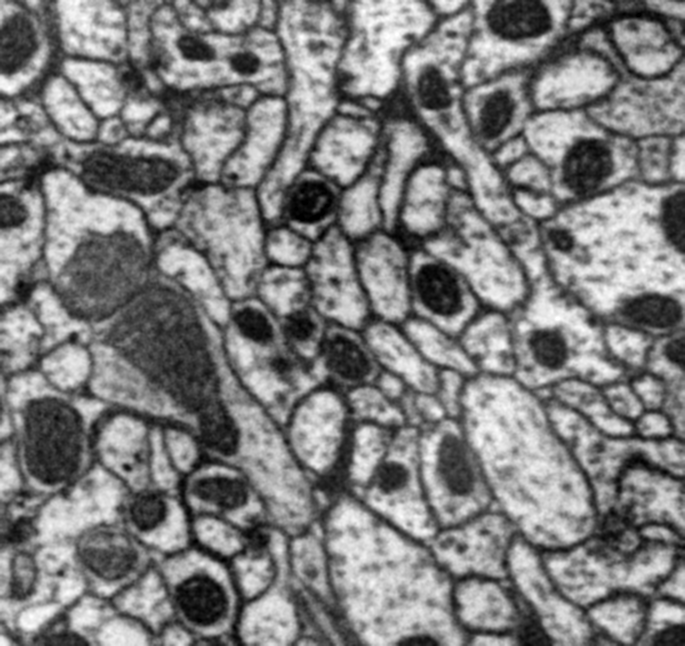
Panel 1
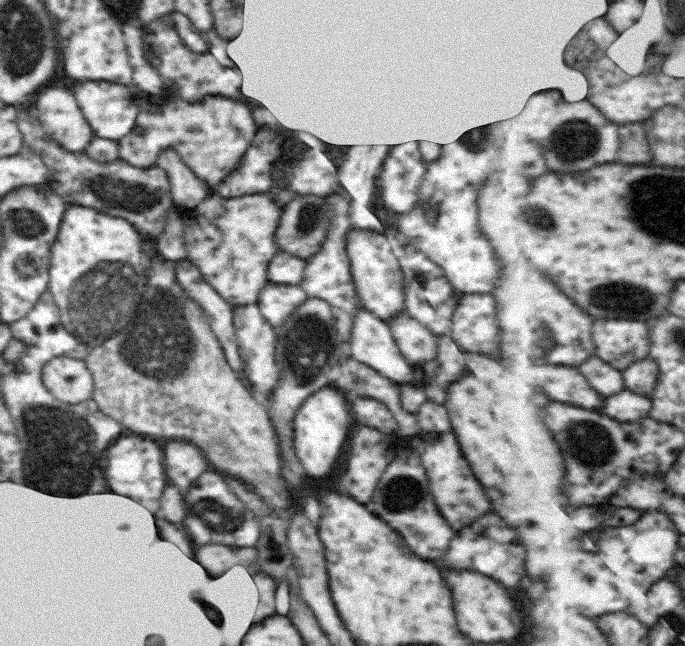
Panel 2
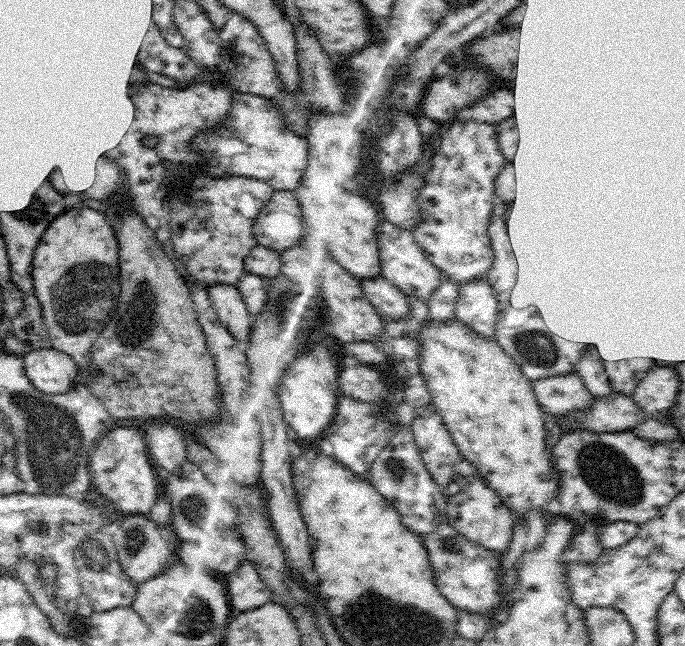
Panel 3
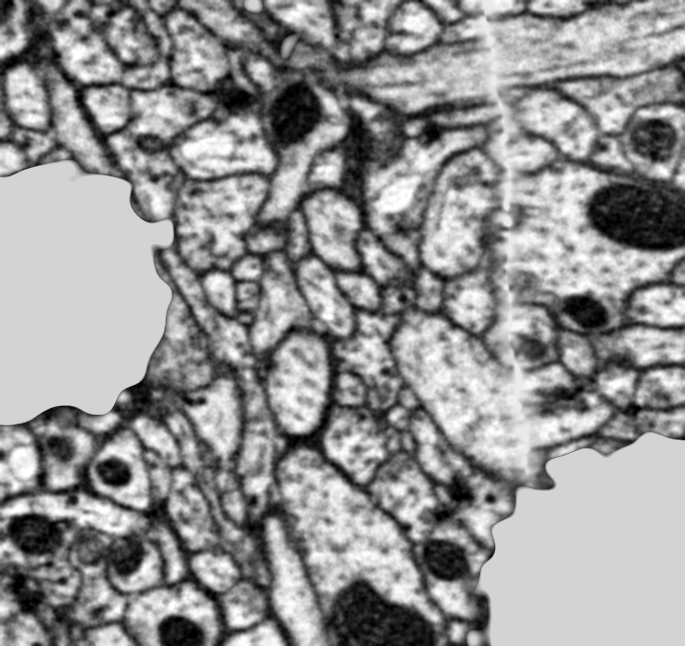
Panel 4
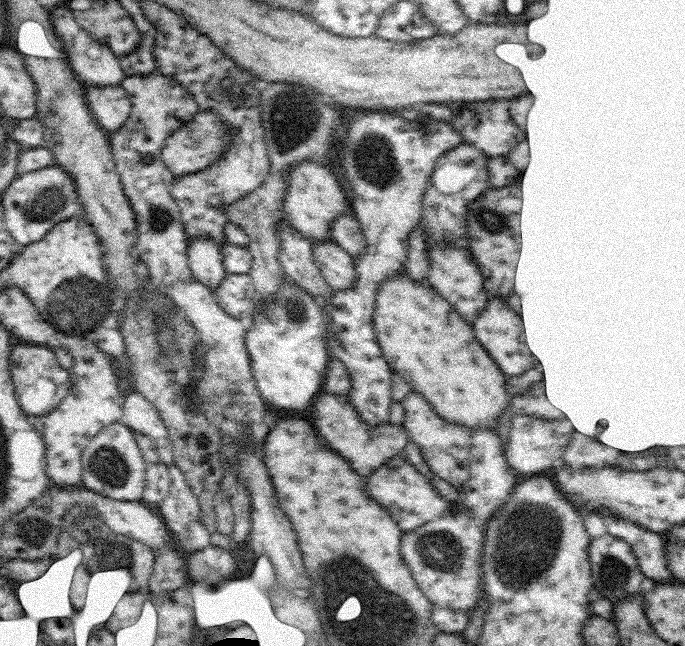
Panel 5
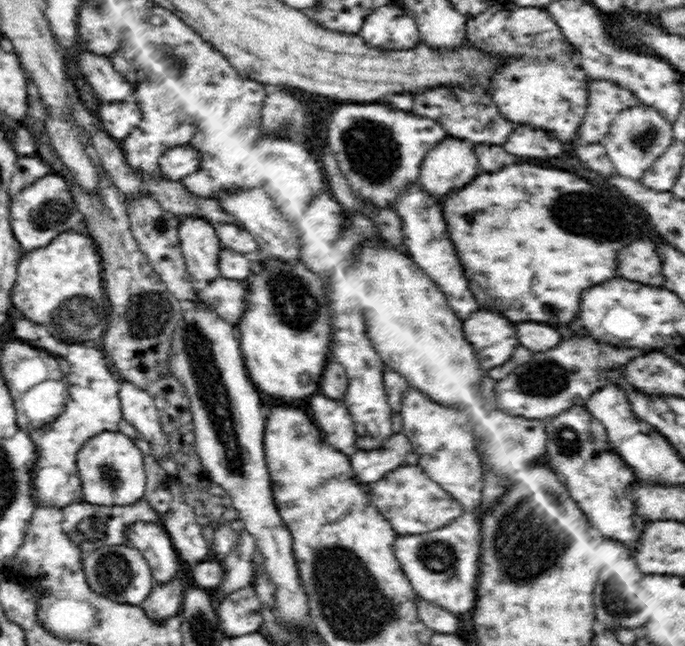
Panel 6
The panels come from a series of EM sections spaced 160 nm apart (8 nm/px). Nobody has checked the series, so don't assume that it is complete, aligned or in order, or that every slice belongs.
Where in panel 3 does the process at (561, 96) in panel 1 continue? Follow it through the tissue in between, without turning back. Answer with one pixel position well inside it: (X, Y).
(505, 103)

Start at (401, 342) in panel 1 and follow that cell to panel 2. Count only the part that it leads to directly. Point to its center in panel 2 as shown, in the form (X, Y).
(371, 341)

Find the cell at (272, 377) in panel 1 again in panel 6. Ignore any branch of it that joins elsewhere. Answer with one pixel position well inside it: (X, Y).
(201, 246)

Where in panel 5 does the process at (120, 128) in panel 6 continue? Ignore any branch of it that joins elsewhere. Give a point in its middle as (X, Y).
(109, 106)

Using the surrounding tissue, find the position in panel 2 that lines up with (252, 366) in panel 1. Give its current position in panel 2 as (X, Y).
(260, 382)

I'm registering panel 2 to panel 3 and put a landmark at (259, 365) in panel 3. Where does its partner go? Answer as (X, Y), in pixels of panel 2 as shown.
(267, 375)

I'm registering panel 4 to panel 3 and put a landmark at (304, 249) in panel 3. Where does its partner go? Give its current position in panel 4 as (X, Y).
(305, 251)

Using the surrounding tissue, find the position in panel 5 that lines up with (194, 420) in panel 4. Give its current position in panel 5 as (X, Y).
(193, 412)

